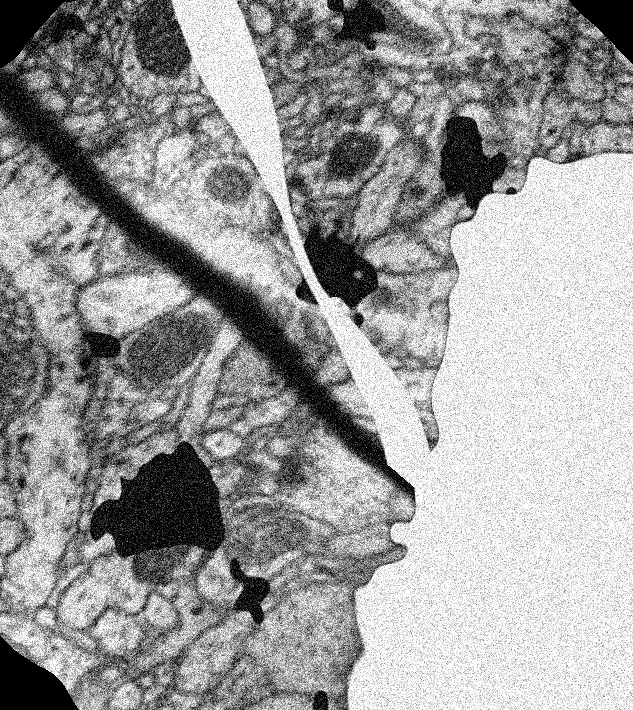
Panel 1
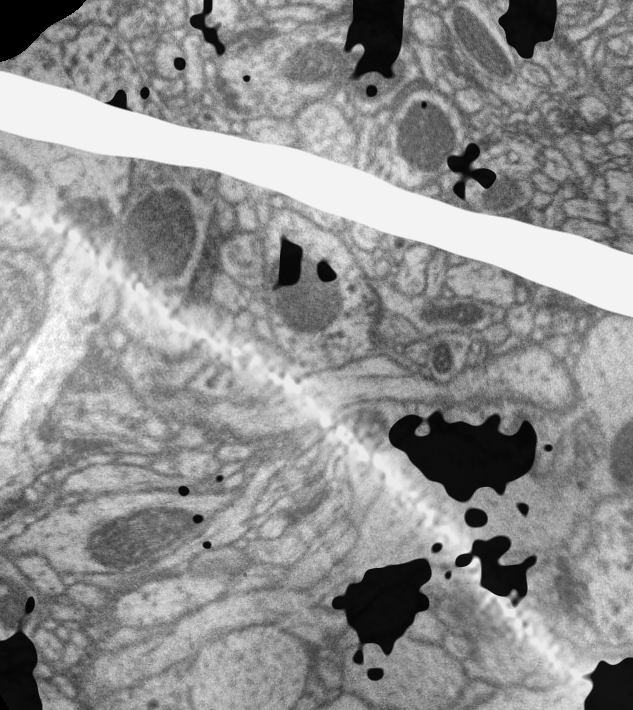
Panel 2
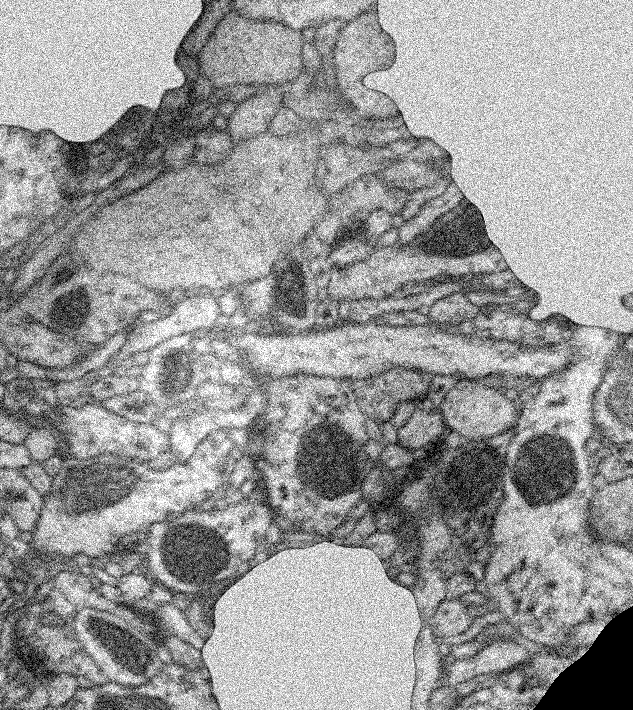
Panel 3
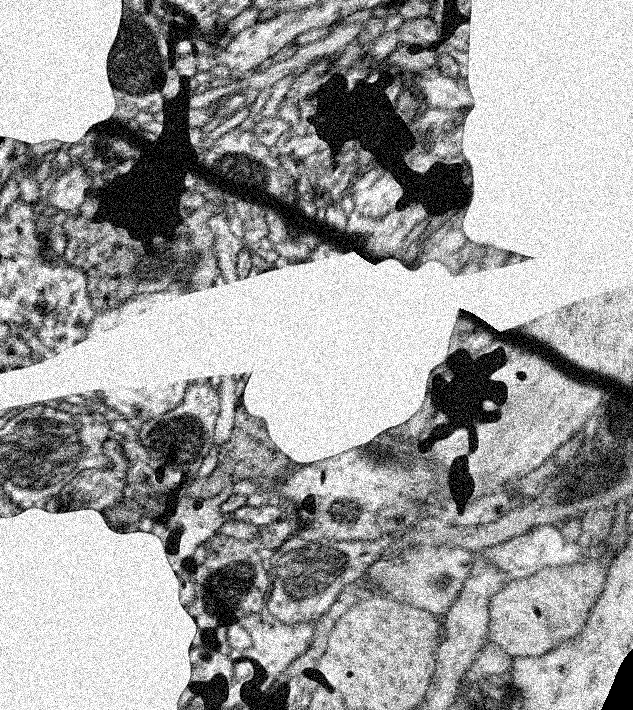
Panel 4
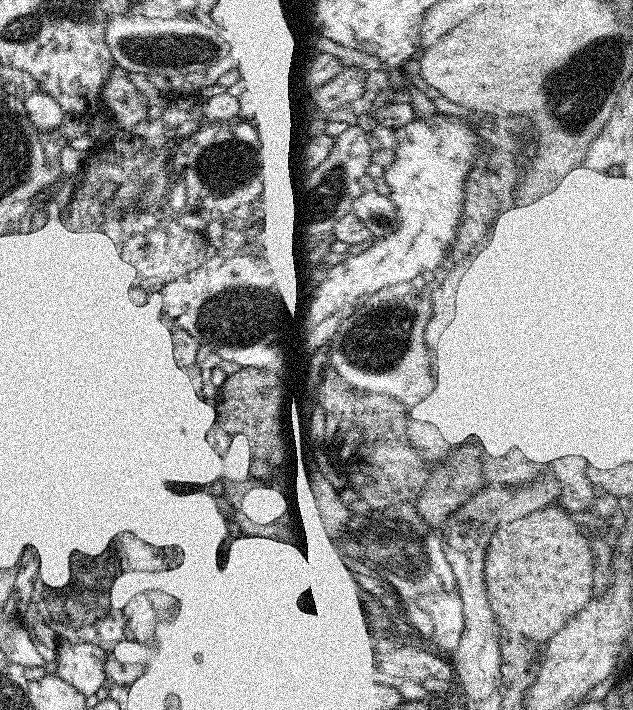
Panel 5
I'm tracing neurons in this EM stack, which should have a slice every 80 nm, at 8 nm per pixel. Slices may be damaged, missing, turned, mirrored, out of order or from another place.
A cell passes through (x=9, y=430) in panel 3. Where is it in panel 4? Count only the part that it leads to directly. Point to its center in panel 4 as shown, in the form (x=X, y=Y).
(x=438, y=147)

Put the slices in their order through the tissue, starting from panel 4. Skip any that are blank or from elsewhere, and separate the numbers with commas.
4, 1, 5, 2, 3

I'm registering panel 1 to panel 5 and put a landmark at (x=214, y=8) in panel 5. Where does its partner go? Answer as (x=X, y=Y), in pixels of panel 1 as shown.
(x=469, y=16)

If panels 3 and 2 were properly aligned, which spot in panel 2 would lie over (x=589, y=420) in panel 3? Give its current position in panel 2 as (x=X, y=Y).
(x=47, y=281)

